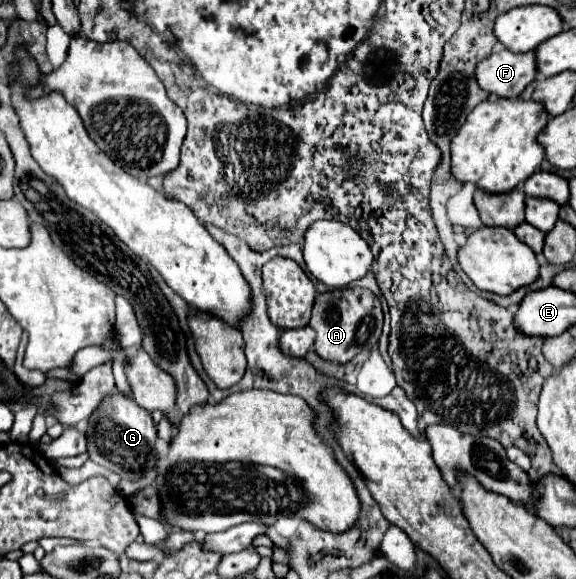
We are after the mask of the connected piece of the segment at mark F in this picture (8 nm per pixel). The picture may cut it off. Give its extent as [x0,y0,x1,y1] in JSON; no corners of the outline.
[476,51,536,97]

